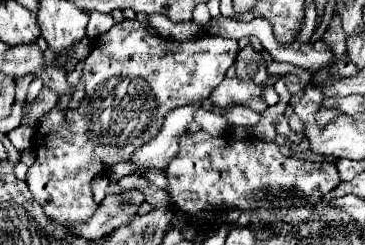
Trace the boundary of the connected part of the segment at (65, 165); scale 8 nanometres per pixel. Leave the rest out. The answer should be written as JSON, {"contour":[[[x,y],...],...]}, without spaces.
{"contour":[[[123,20],[121,24],[115,24],[109,32],[101,34],[95,48],[83,62],[81,78],[85,82],[87,96],[81,100],[79,110],[53,108],[37,126],[37,134],[33,140],[35,164],[29,168],[25,182],[45,214],[61,224],[87,222],[97,210],[91,192],[91,180],[97,174],[103,174],[109,166],[117,162],[127,162],[139,146],[143,146],[145,142],[149,142],[149,138],[157,134],[167,112],[185,104],[207,100],[235,62],[237,52],[237,40],[227,40],[219,36],[201,36],[185,42],[151,36],[139,20]]]}

